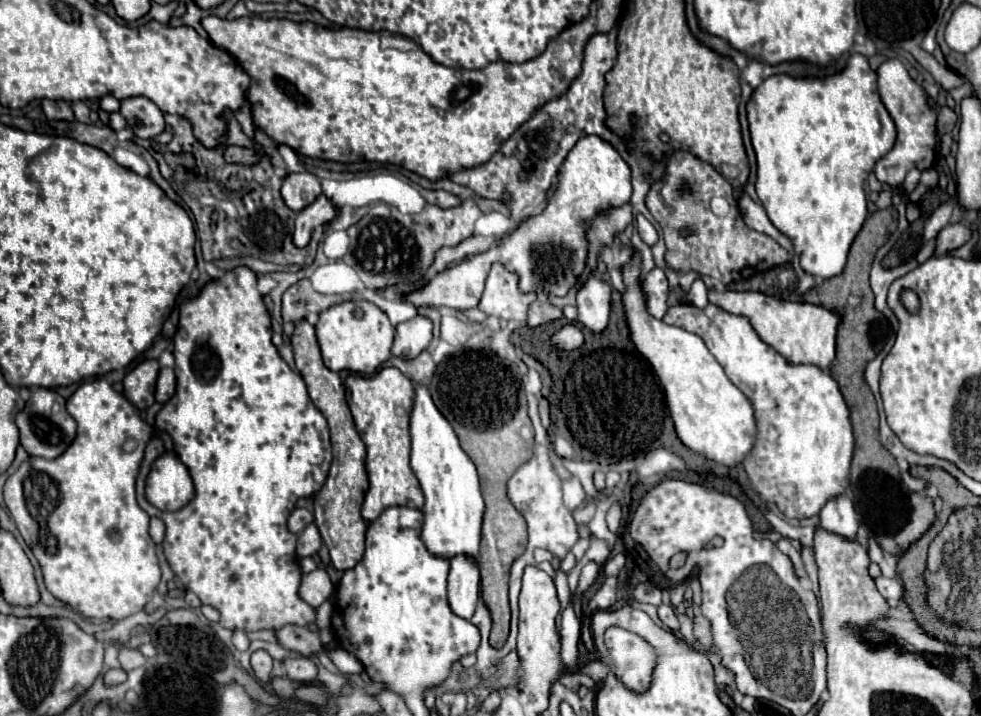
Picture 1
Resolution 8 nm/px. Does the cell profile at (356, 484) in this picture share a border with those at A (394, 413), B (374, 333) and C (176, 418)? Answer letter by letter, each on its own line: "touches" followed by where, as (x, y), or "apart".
A: touches (365, 452)
B: touches (321, 354)
C: touches (327, 425)

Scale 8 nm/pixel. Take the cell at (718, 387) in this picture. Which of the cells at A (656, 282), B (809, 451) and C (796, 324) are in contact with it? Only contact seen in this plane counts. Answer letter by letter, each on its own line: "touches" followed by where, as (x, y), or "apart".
A: touches (645, 302)
B: touches (726, 376)
C: apart

